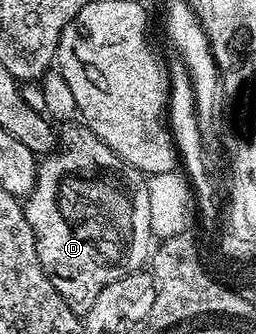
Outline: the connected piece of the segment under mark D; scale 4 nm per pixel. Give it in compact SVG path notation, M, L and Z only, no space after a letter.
M72 126L63 127L66 129L62 136L60 132L60 147L39 163L34 189L25 197L24 207L28 226L32 226L36 238L40 266L44 266L52 286L56 286L73 312L85 314L96 294L100 294L108 282L116 282L116 278L139 271L151 259L148 186L141 170L124 162L124 158L117 156L92 129L68 127Z

